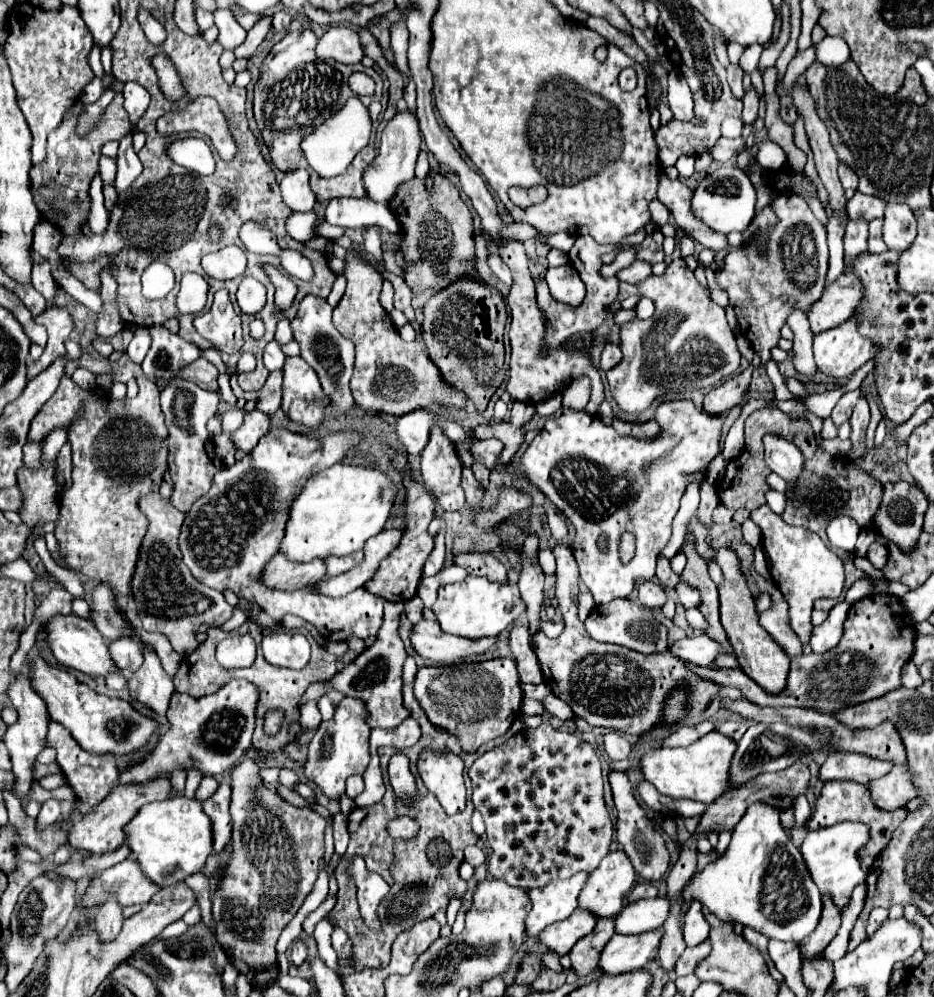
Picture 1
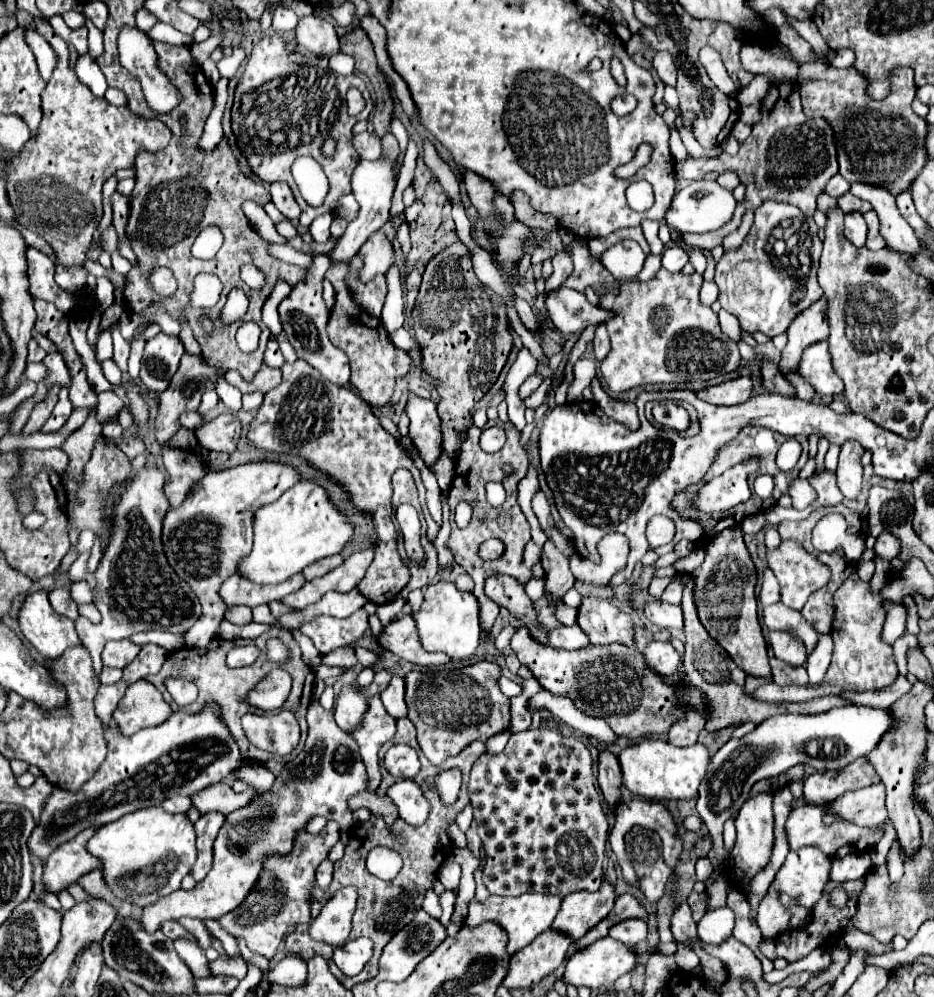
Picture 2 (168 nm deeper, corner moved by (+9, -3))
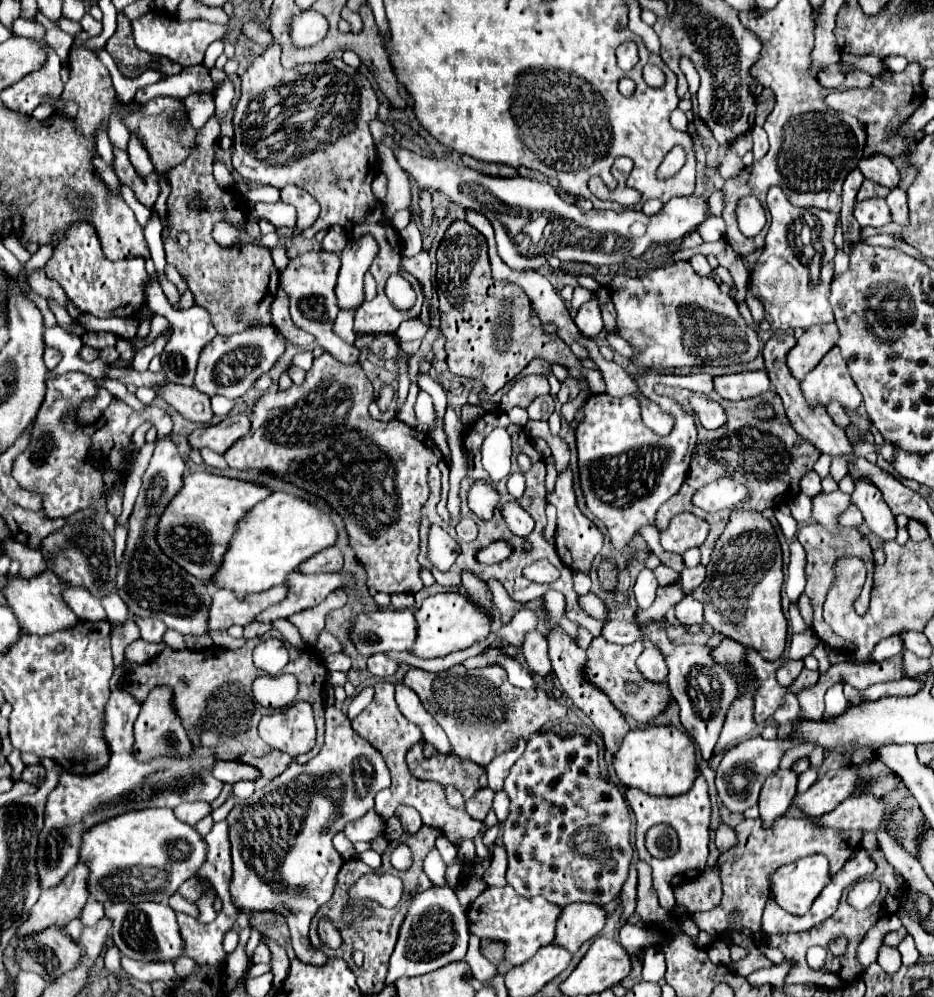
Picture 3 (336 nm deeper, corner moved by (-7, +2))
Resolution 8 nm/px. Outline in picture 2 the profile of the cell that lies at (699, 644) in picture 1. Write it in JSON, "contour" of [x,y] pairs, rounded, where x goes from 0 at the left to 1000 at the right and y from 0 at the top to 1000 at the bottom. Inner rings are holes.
{"contour":[[[696,644],[690,652],[692,664],[696,672],[702,672],[702,676],[719,678],[730,668],[730,658],[722,652],[717,644]]]}

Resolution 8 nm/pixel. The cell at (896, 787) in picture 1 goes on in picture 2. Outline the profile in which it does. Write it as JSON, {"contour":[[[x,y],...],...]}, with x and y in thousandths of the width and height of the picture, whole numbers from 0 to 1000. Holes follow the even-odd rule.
{"contour":[[[934,786],[929,790],[921,790],[921,792],[912,792],[901,796],[899,800],[895,800],[889,808],[887,818],[882,820],[882,824],[891,824],[893,820],[889,816],[897,816],[897,820],[901,822],[910,822],[919,828],[940,828],[951,820],[949,808],[946,808],[946,788],[942,786]]]}

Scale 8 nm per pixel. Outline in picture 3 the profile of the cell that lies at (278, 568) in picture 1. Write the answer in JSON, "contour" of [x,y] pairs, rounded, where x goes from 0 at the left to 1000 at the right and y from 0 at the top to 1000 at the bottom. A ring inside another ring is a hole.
{"contour":[[[298,587],[283,595],[270,595],[270,599],[263,599],[261,603],[253,603],[248,595],[233,591],[227,599],[223,615],[223,635],[242,633],[246,627],[259,627],[259,629],[266,627],[268,623],[272,623],[276,615],[302,603],[304,595],[306,595],[304,587]]]}

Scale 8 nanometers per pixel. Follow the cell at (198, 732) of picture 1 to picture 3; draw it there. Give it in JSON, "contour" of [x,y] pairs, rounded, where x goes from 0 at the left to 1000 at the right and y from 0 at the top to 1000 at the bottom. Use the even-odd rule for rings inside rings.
{"contour":[[[131,691],[120,693],[113,709],[111,709],[111,741],[120,751],[120,763],[113,771],[101,777],[81,777],[66,775],[60,791],[54,793],[47,811],[47,831],[41,838],[39,852],[39,870],[41,870],[41,886],[43,892],[60,890],[73,874],[84,866],[81,864],[81,848],[86,848],[86,836],[94,831],[94,827],[103,827],[113,823],[116,819],[124,819],[128,815],[148,813],[156,809],[182,809],[197,803],[221,803],[227,805],[236,793],[238,783],[229,781],[223,769],[229,765],[223,751],[208,751],[206,757],[188,761],[171,761],[163,765],[148,765],[141,757],[142,722],[146,722],[150,707],[138,695]]]}

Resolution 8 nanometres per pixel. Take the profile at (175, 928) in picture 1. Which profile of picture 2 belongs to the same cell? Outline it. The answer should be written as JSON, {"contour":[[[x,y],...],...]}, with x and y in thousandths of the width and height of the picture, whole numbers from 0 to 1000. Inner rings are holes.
{"contour":[[[193,941],[186,943],[186,949],[193,957],[193,961],[199,963],[199,969],[206,973],[206,977],[210,981],[225,981],[225,971],[223,971],[223,961],[218,957],[218,953],[212,949],[212,945],[208,945],[206,941]]]}

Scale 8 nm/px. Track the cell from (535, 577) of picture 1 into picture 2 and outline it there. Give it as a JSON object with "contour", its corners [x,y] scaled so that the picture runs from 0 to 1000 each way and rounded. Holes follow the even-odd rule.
{"contour":[[[565,544],[563,550],[561,550],[561,566],[563,566],[565,570],[570,570],[572,564],[576,564],[576,562],[578,562],[578,550],[572,548],[570,544]]]}

